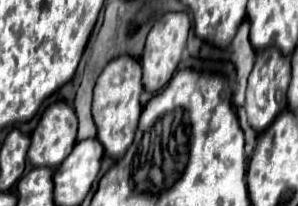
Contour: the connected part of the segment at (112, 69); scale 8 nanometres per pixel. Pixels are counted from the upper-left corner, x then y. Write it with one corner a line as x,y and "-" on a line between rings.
120,55
116,59
112,59
104,71
100,73
96,87
94,87
94,101
92,101
92,115
94,115
94,123
98,127
98,141
104,145
104,153
108,157
120,159
128,145
134,139
134,131
140,119
140,93
144,91
142,87
142,69
140,69
140,61
130,57
130,55

